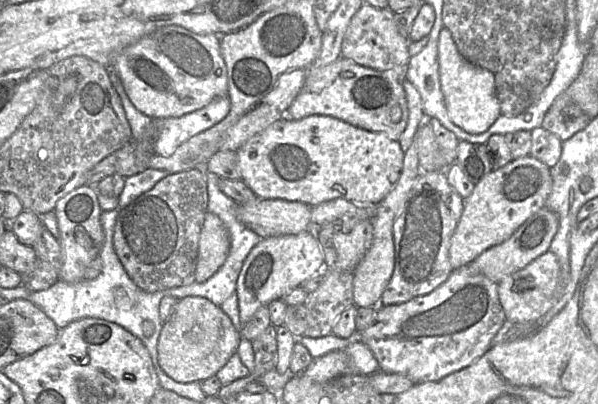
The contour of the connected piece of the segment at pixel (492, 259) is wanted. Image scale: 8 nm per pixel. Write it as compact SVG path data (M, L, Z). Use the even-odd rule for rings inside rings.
M543 207L529 217L510 238L482 252L468 264L468 267L498 283L505 276L524 268L547 252L558 230L558 226L558 216L547 207Z

